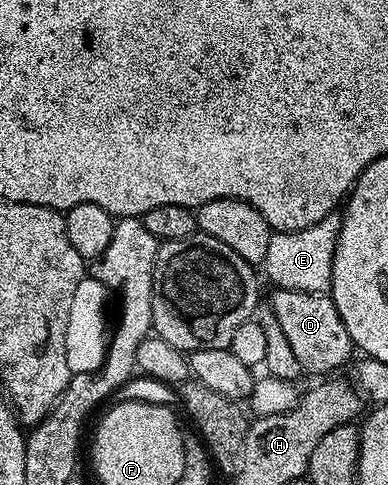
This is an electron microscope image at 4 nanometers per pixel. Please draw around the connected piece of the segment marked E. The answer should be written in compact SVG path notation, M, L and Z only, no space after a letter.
M330 215L303 231L274 232L267 243L267 255L263 262L263 270L274 281L272 284L279 289L328 294L335 243L340 230L340 216Z

